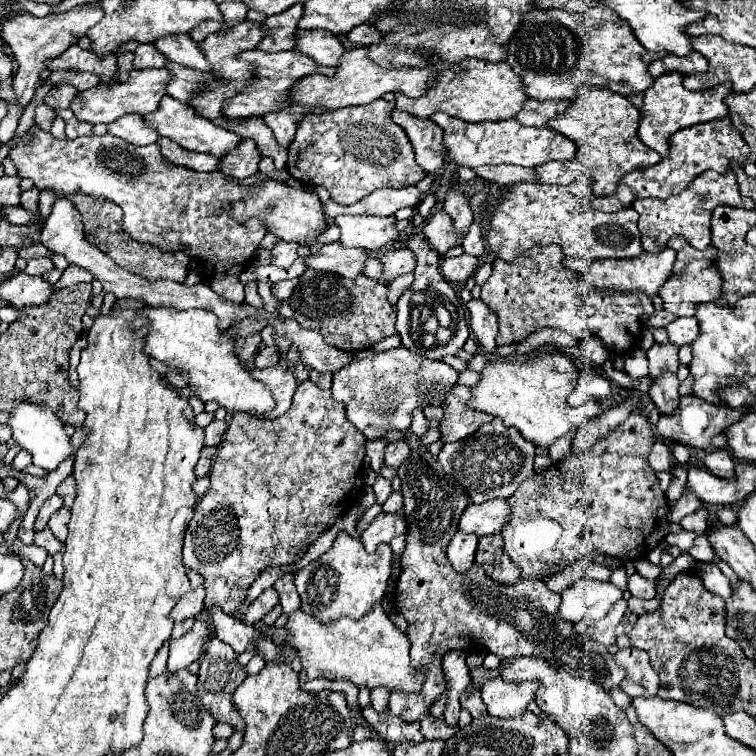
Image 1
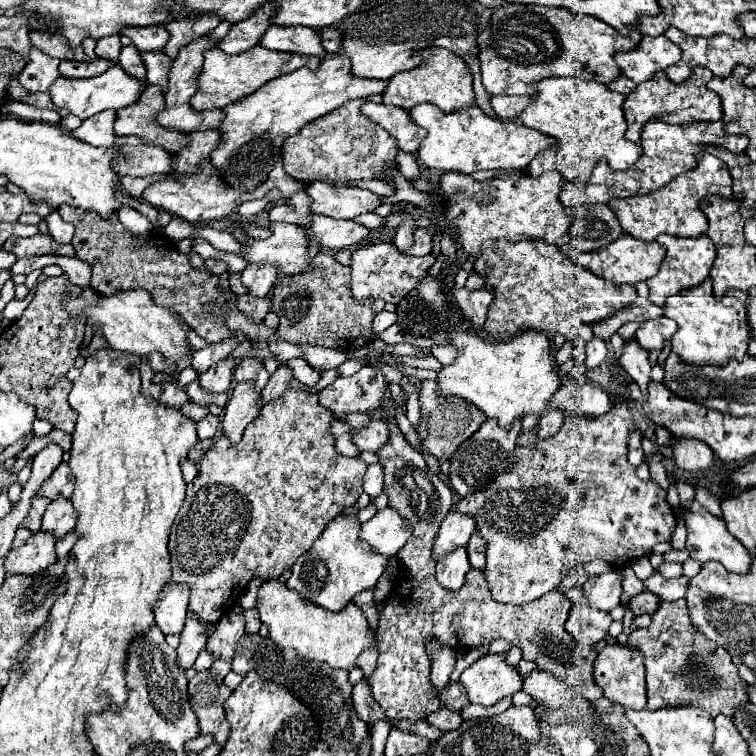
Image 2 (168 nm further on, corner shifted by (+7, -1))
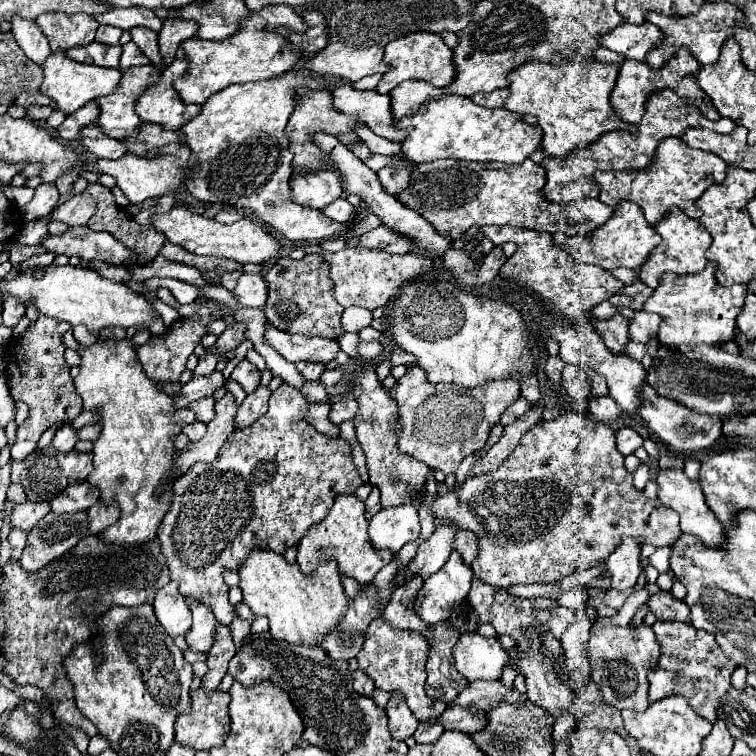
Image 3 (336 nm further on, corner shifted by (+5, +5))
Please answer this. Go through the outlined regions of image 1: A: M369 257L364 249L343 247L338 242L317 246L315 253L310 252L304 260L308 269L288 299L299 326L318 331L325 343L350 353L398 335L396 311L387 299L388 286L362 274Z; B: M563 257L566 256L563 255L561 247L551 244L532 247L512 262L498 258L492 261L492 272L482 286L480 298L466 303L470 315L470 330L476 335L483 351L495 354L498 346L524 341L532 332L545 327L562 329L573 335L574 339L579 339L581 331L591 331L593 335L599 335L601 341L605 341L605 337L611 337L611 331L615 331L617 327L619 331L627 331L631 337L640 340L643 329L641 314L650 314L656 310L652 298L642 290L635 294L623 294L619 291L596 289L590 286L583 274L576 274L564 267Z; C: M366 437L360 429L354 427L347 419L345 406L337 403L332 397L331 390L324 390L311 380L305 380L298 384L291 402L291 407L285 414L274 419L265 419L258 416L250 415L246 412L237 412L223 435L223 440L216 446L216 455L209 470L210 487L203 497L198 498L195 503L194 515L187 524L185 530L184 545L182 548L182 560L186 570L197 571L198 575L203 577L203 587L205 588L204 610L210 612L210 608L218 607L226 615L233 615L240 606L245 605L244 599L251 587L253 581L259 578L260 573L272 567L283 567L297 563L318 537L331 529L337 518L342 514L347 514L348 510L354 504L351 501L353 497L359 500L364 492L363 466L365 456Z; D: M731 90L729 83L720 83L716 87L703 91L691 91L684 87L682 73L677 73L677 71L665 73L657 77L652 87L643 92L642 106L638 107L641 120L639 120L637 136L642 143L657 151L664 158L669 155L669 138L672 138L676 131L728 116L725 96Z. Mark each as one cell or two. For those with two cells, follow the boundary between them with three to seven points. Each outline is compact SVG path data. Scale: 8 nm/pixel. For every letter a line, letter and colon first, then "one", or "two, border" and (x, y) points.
A: two, border (308, 268), (329, 271), (349, 278), (362, 274)
B: two, border (479, 298), (497, 316), (497, 332), (495, 337), (497, 346)
C: one
D: one

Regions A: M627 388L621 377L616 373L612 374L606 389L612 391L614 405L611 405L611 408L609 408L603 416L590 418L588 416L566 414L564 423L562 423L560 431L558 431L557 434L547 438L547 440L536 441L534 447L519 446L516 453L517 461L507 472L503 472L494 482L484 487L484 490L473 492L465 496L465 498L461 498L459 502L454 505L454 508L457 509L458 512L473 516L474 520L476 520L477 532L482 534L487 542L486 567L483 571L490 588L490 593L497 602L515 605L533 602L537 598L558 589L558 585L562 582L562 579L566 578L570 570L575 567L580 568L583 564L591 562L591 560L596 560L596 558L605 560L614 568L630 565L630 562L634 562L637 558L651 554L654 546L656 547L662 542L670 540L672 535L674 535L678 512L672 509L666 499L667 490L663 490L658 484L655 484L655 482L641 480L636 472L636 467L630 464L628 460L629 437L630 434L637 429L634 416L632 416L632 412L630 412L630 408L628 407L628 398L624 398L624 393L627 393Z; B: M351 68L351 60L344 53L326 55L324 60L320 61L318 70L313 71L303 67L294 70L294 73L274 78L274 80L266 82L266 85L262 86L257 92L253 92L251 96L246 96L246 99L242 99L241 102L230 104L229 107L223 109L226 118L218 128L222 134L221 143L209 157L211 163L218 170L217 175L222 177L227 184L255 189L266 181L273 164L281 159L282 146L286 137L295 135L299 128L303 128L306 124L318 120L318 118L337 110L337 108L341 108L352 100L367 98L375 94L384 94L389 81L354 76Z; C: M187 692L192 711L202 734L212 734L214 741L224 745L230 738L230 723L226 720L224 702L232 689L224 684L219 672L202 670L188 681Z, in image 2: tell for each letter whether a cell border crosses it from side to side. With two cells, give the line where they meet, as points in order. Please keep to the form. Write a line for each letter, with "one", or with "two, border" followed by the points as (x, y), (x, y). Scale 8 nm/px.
A: one
B: one
C: one

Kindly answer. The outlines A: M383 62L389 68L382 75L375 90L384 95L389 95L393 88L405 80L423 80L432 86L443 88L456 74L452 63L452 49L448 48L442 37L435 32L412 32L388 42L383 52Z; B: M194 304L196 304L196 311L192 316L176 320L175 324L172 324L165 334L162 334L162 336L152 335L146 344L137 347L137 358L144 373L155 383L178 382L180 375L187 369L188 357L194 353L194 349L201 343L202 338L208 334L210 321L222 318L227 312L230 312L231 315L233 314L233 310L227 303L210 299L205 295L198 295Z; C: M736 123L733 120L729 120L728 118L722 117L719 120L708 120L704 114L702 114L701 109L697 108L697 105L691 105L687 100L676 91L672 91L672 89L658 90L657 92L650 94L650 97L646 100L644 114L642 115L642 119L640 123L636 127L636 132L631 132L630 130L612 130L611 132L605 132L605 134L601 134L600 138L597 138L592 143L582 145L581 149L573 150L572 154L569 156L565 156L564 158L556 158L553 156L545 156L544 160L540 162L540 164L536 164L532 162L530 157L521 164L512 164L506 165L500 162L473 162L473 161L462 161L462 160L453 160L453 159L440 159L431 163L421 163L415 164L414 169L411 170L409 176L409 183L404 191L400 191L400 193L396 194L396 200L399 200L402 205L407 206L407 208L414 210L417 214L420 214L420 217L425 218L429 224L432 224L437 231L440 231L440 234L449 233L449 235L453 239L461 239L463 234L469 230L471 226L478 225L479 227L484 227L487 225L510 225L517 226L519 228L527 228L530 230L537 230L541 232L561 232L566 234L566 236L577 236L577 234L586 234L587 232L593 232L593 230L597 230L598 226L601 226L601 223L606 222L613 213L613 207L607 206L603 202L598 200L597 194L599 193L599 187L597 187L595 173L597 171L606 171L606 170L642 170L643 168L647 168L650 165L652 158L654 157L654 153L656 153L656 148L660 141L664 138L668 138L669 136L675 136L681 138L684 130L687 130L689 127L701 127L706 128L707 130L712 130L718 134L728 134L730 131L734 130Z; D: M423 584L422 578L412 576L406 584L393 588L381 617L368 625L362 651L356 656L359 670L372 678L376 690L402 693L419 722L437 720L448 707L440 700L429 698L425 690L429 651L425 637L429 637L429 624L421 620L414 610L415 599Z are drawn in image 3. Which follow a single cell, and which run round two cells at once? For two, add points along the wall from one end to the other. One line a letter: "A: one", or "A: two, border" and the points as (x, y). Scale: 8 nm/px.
A: one
B: one
C: two, border (538, 165), (545, 171), (540, 192), (553, 203), (596, 197)
D: two, border (381, 616), (393, 627), (417, 631), (424, 637)

